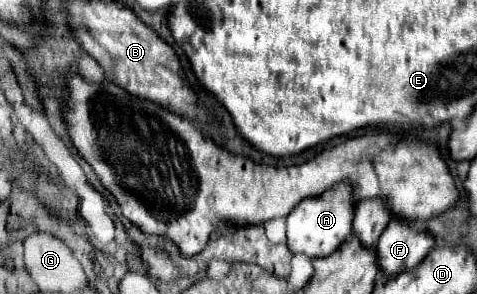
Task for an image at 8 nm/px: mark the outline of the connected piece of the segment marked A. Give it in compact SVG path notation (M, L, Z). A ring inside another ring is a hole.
M339 183L317 197L303 199L287 217L287 245L293 253L301 251L311 257L323 257L335 251L347 235L351 235L353 229L353 217L355 217L355 203L353 203L353 189L351 183Z

